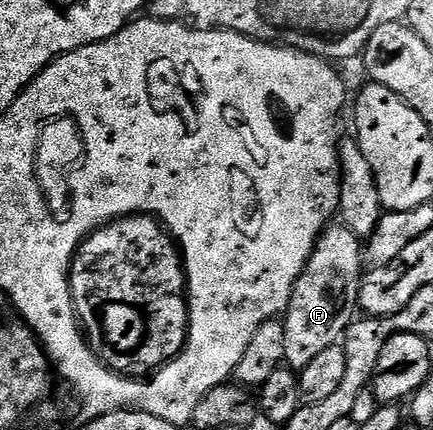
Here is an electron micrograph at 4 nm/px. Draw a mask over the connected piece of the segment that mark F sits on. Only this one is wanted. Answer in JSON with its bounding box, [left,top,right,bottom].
[284,223,364,370]

